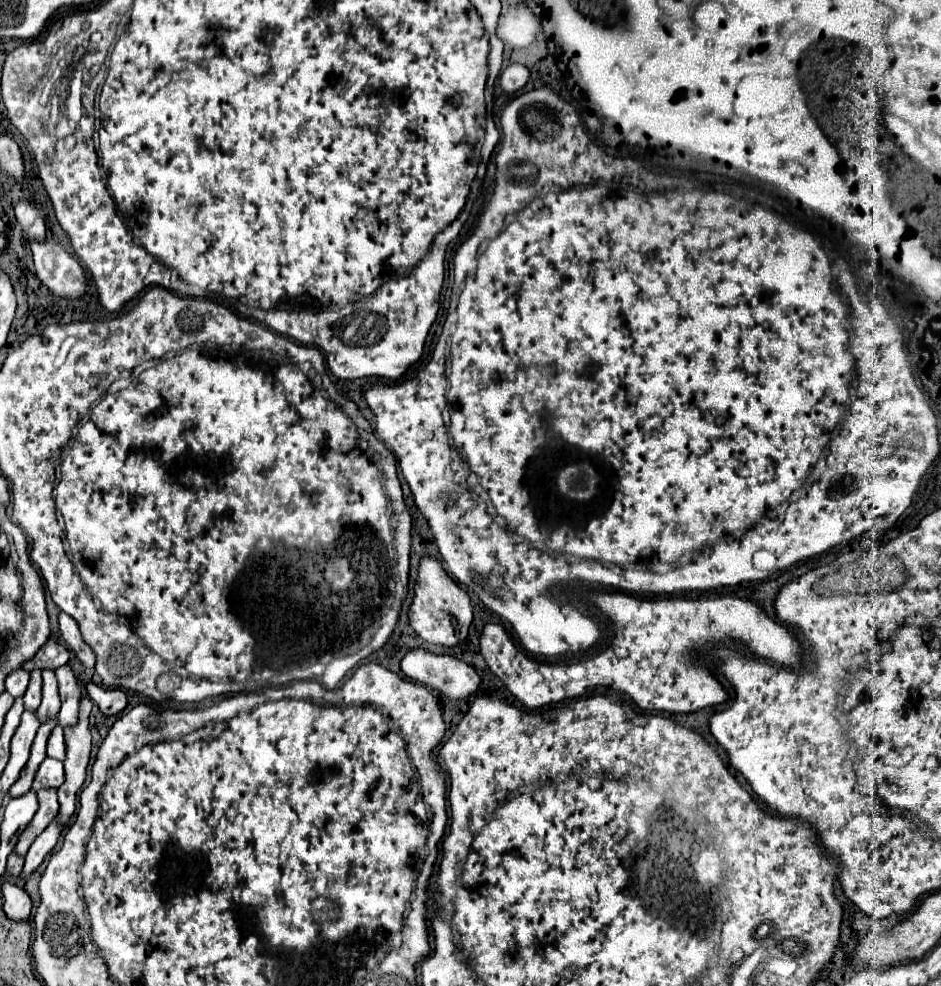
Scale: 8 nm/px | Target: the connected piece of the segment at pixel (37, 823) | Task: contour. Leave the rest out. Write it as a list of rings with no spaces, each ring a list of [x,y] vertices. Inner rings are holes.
[[[41,789],[37,793],[37,801],[39,801],[39,811],[35,813],[33,821],[27,825],[27,829],[21,833],[19,837],[19,843],[15,847],[15,853],[17,855],[25,855],[29,845],[35,841],[35,837],[39,833],[45,831],[45,827],[55,819],[55,815],[59,813],[59,803],[57,803],[57,793],[55,789]]]

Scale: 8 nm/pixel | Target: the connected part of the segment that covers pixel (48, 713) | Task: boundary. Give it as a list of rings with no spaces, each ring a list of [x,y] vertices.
[[[43,671],[43,701],[37,709],[37,717],[41,723],[49,721],[49,719],[55,719],[57,713],[59,713],[59,693],[57,693],[57,679],[55,679],[55,673],[53,671]]]

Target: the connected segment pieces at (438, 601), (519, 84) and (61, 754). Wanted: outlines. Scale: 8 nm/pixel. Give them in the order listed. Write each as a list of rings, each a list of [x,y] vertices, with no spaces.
[[[423,557],[419,563],[419,575],[415,581],[415,595],[409,607],[409,625],[427,643],[455,647],[467,637],[467,629],[473,621],[471,599],[465,589],[461,589],[433,557]]]
[[[519,63],[509,65],[499,75],[499,85],[501,85],[503,93],[507,93],[507,95],[513,95],[519,89],[523,89],[527,85],[527,81],[529,81],[529,69]]]
[[[57,725],[49,737],[47,755],[53,759],[59,759],[59,761],[65,759],[65,743],[63,743],[63,727],[61,725]]]

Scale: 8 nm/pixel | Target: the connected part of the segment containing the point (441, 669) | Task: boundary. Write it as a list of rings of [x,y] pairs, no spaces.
[[[425,649],[409,651],[401,661],[401,671],[405,673],[407,679],[411,679],[419,685],[425,685],[429,689],[435,689],[453,701],[467,699],[469,695],[473,695],[479,689],[479,683],[481,683],[475,669],[471,665],[467,665],[465,661],[461,661],[453,655],[435,655],[435,653],[429,653]]]

